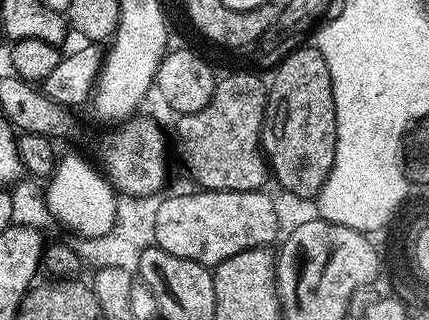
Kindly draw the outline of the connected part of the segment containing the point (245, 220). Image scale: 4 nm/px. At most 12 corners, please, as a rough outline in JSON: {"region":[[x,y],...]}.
{"region":[[265,191],[165,197],[153,245],[215,267],[278,240]]}

